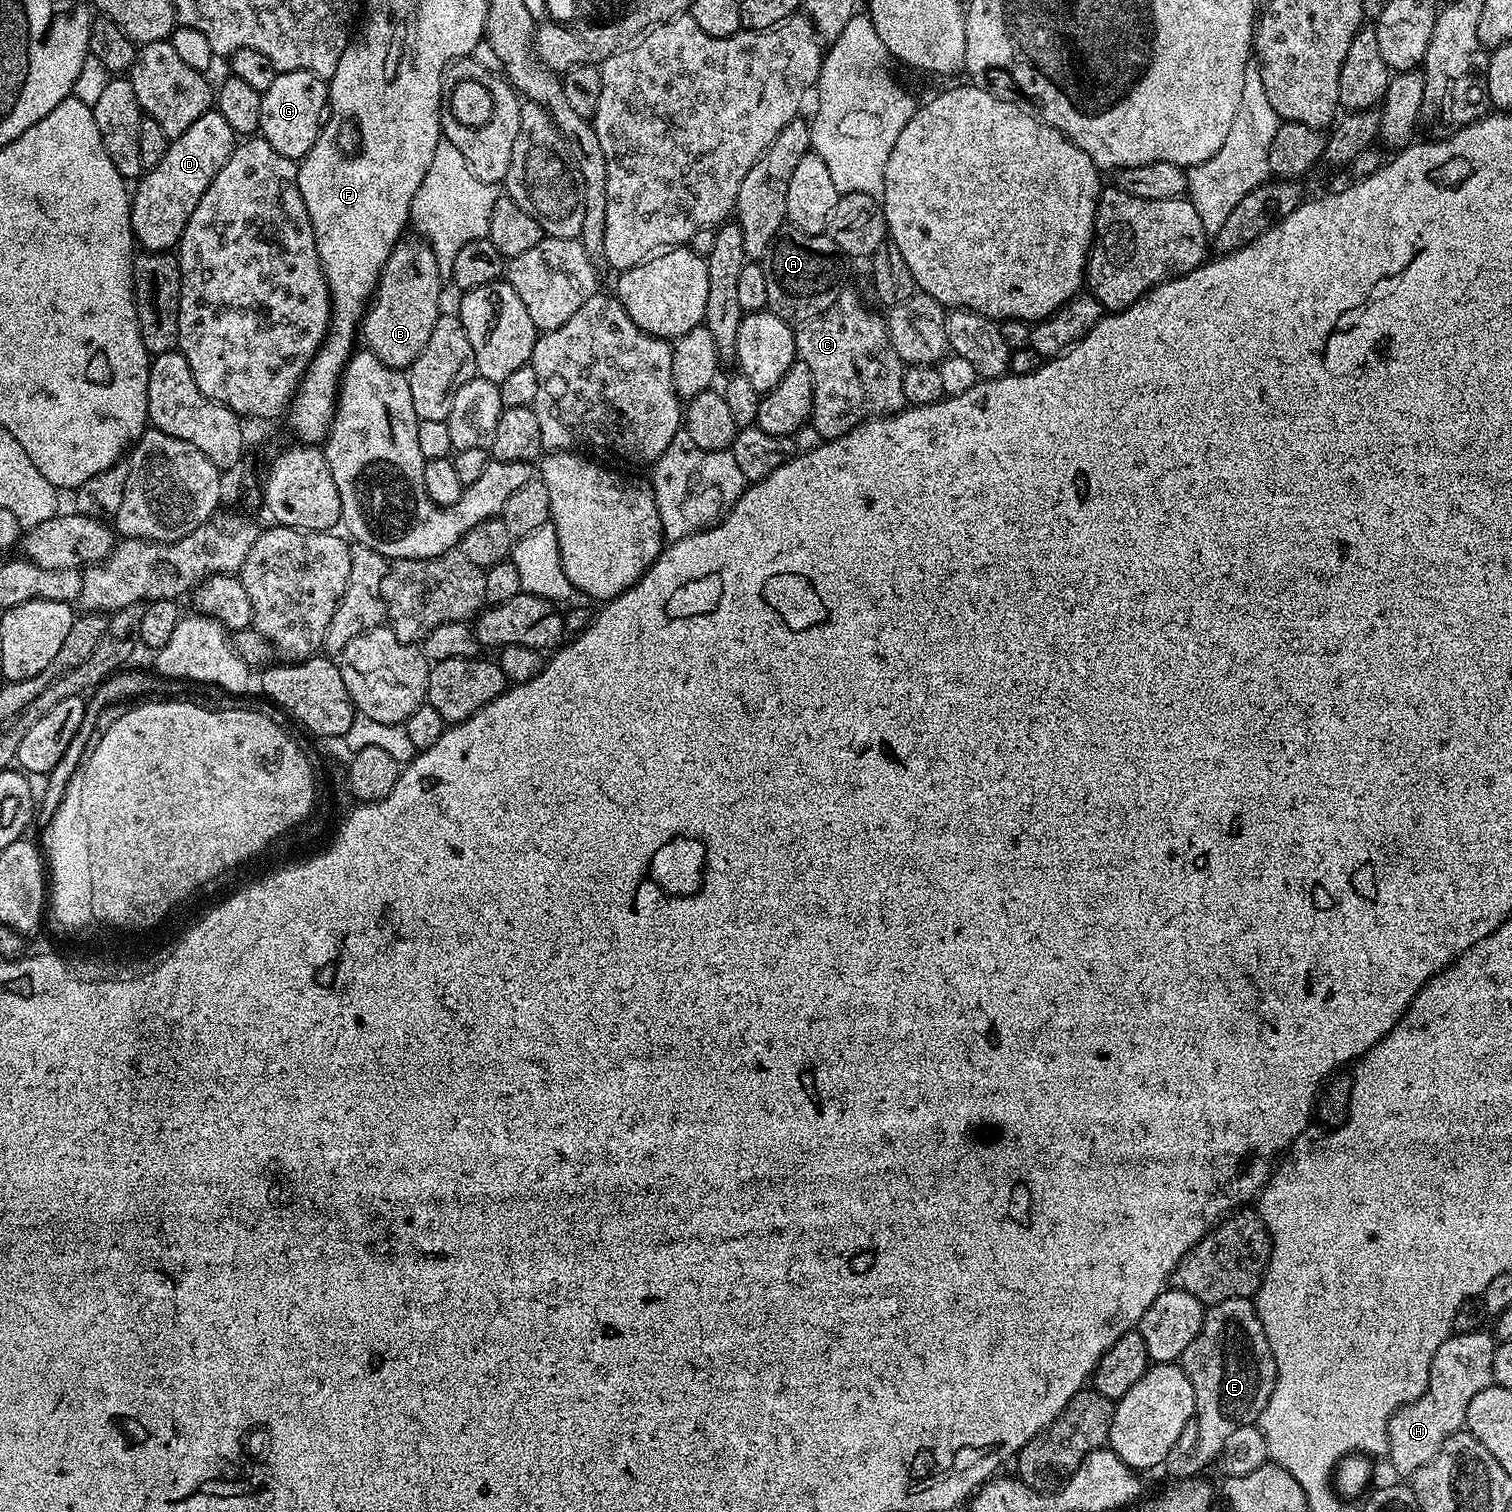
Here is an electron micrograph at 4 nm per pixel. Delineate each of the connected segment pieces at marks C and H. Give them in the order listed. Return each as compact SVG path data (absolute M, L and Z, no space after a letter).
M841 290L838 298L821 316L810 318L795 329L796 355L810 366L810 378L814 378L810 428L820 435L821 441L838 438L866 420L875 420L877 416L894 416L903 412L908 404L906 393L902 390L906 365L890 342L885 317L871 312L858 293L848 291Z
M1491 1331L1488 1332L1461 1332L1442 1342L1430 1362L1426 1390L1413 1404L1399 1408L1390 1418L1386 1456L1392 1459L1393 1470L1404 1475L1401 1477L1411 1477L1413 1472L1436 1457L1446 1438L1464 1428L1466 1406L1470 1406L1470 1398L1474 1398L1478 1390L1486 1390L1494 1383L1492 1367L1498 1340Z

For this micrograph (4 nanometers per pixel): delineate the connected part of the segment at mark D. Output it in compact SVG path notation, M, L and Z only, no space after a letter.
M210 110L206 114L202 114L202 118L198 118L198 122L194 122L194 126L190 126L190 130L186 130L186 134L175 137L169 143L166 154L162 154L162 162L147 169L139 177L138 183L135 185L137 188L134 188L130 199L132 202L132 235L135 243L143 251L167 252L179 245L180 236L186 230L186 222L190 218L190 214L194 214L194 206L198 206L202 194L206 194L206 190L210 186L210 182L214 182L218 170L222 170L222 166L226 166L237 143L238 133L232 129L230 122L226 122L226 118L222 118L219 110Z

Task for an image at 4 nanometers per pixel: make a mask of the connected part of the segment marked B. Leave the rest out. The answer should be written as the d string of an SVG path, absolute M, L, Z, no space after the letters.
M423 238L416 240L401 239L399 245L390 254L386 266L380 272L380 280L372 293L371 301L365 311L362 321L362 340L365 340L367 351L373 352L386 366L406 370L422 354L426 342L430 342L430 334L434 330L434 322L442 315L440 308L440 275L442 269L432 247Z

